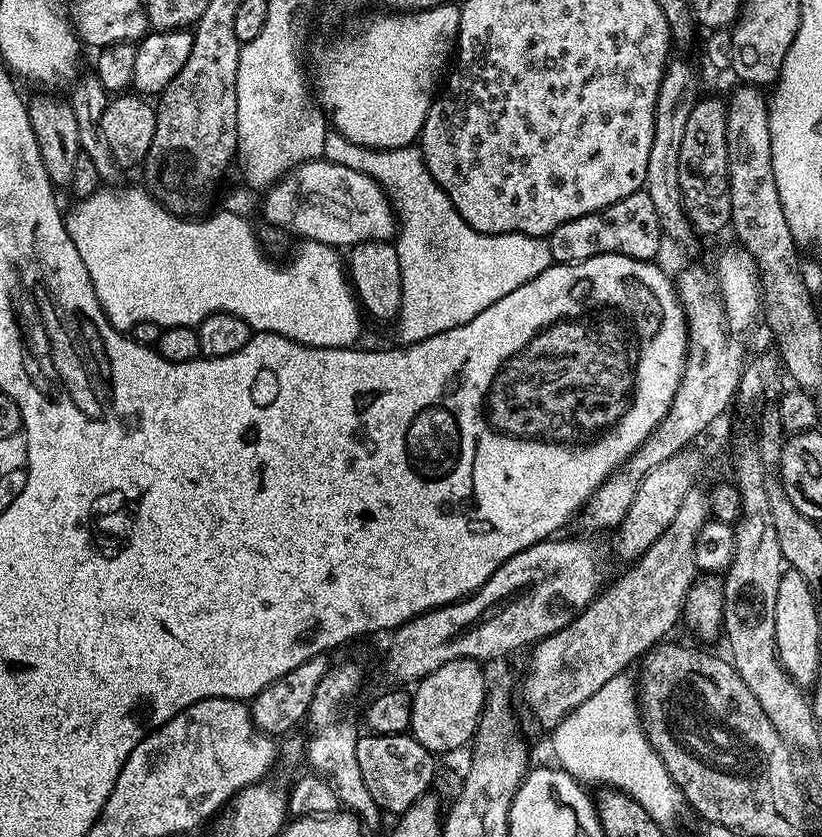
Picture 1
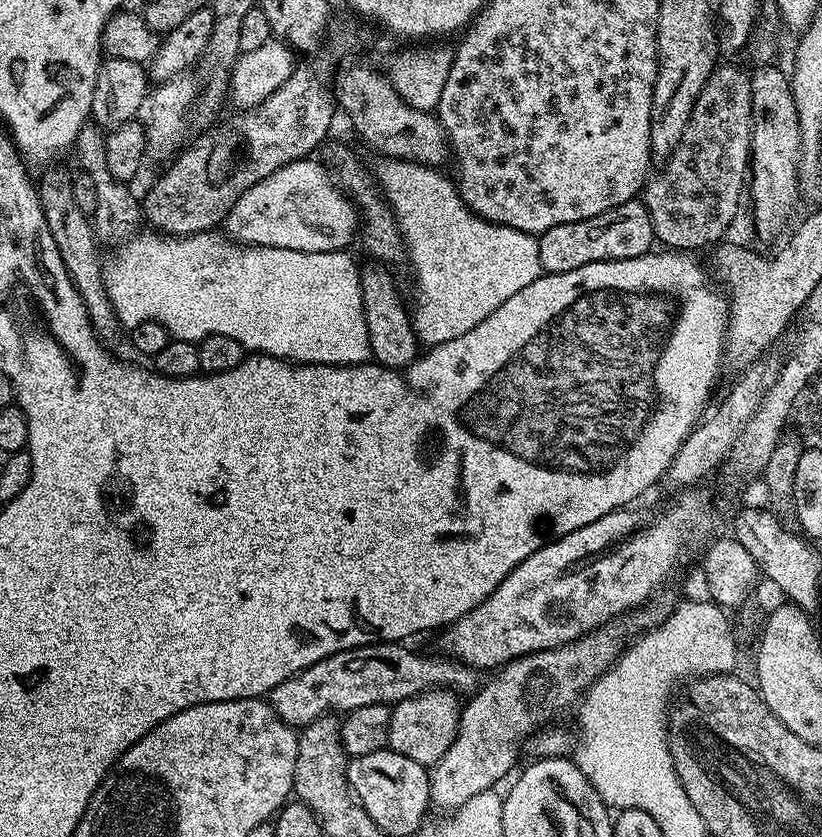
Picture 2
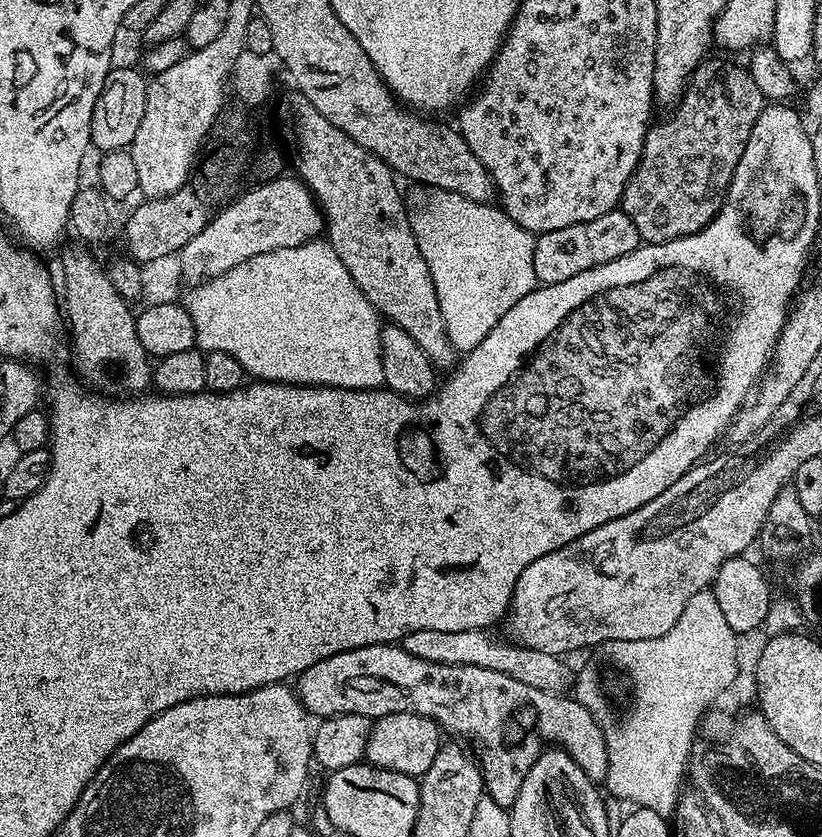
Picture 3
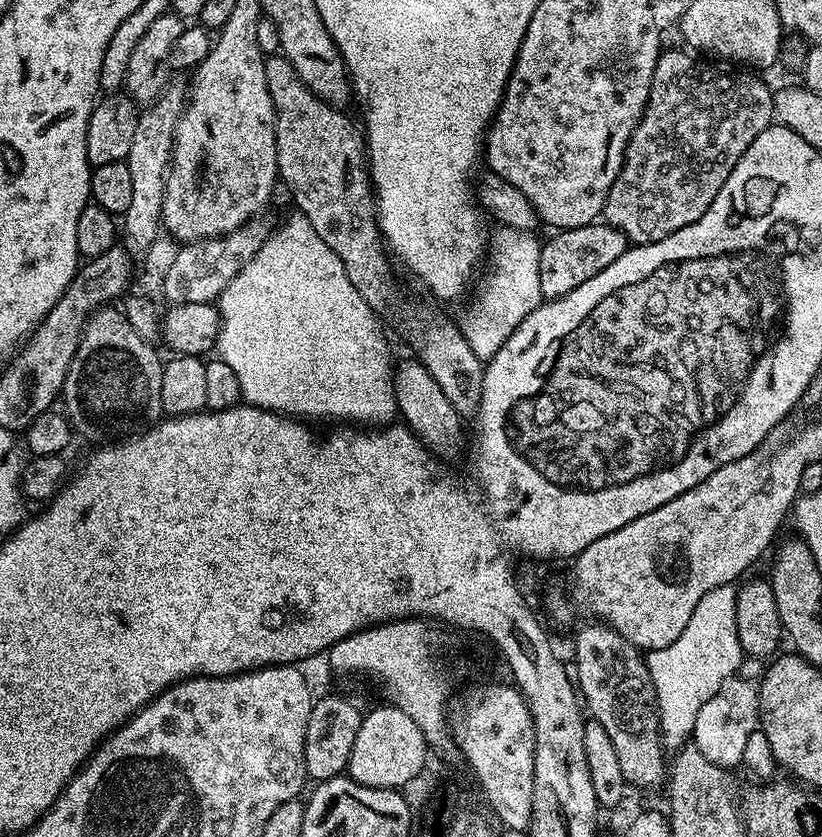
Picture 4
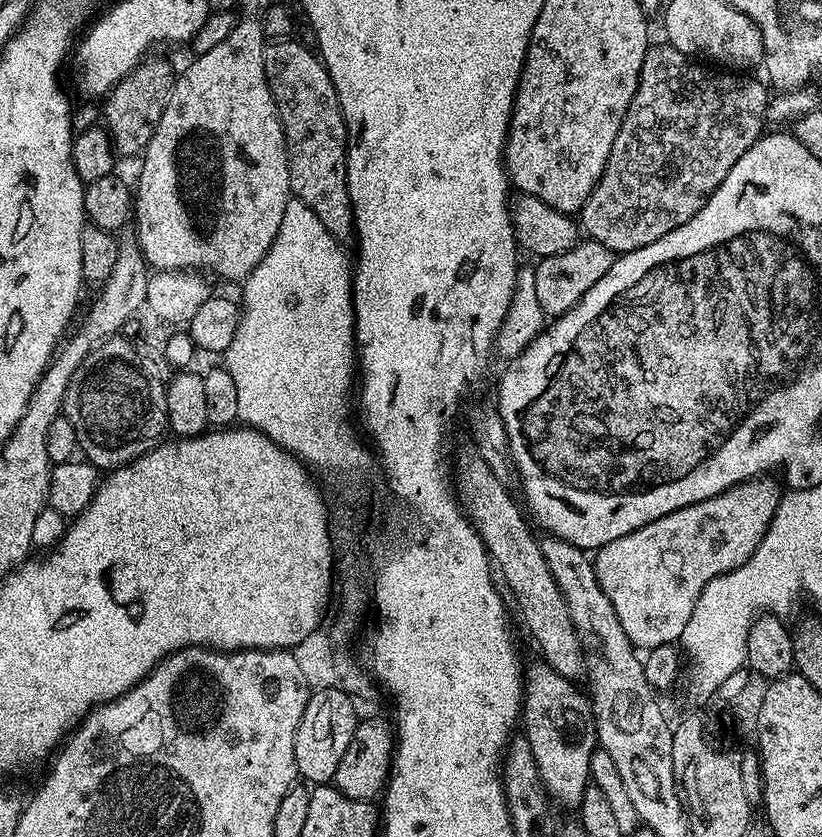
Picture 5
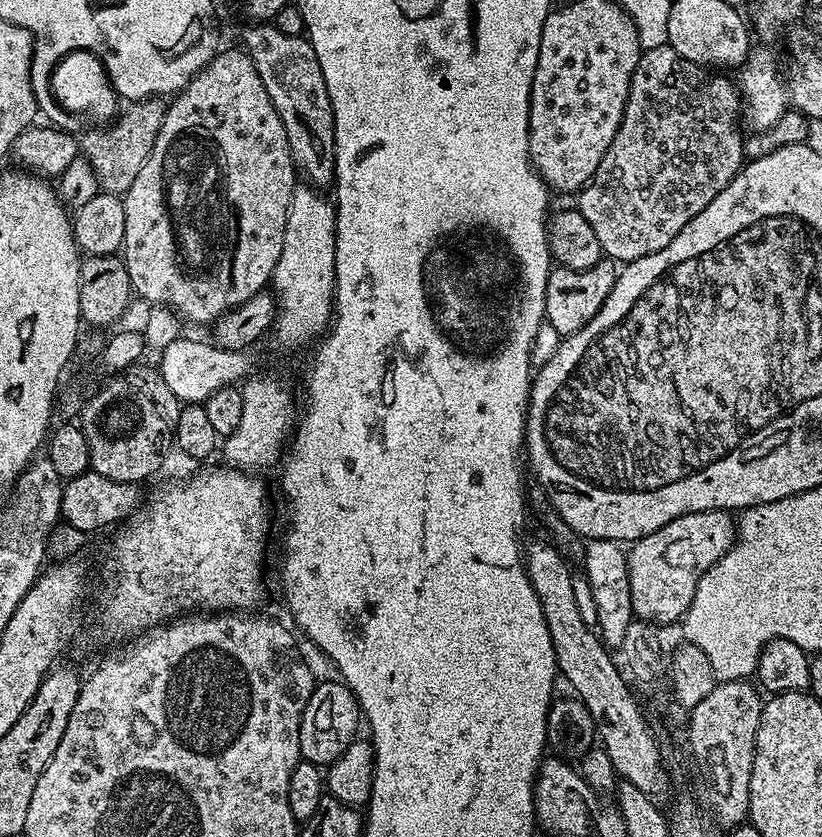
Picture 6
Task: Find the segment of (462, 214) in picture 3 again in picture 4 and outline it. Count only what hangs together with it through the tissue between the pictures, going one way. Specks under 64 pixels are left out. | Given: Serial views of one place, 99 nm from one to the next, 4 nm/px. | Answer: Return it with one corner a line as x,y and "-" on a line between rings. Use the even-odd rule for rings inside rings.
503,226
491,233
486,264
492,267
492,273
484,289
469,302
464,317
458,320
460,333
466,342
470,342
470,350
474,350
480,360
487,362
495,358
510,334
514,334
514,330
518,330
522,321
544,300
542,282
538,282
541,241
534,237
532,232
519,232

